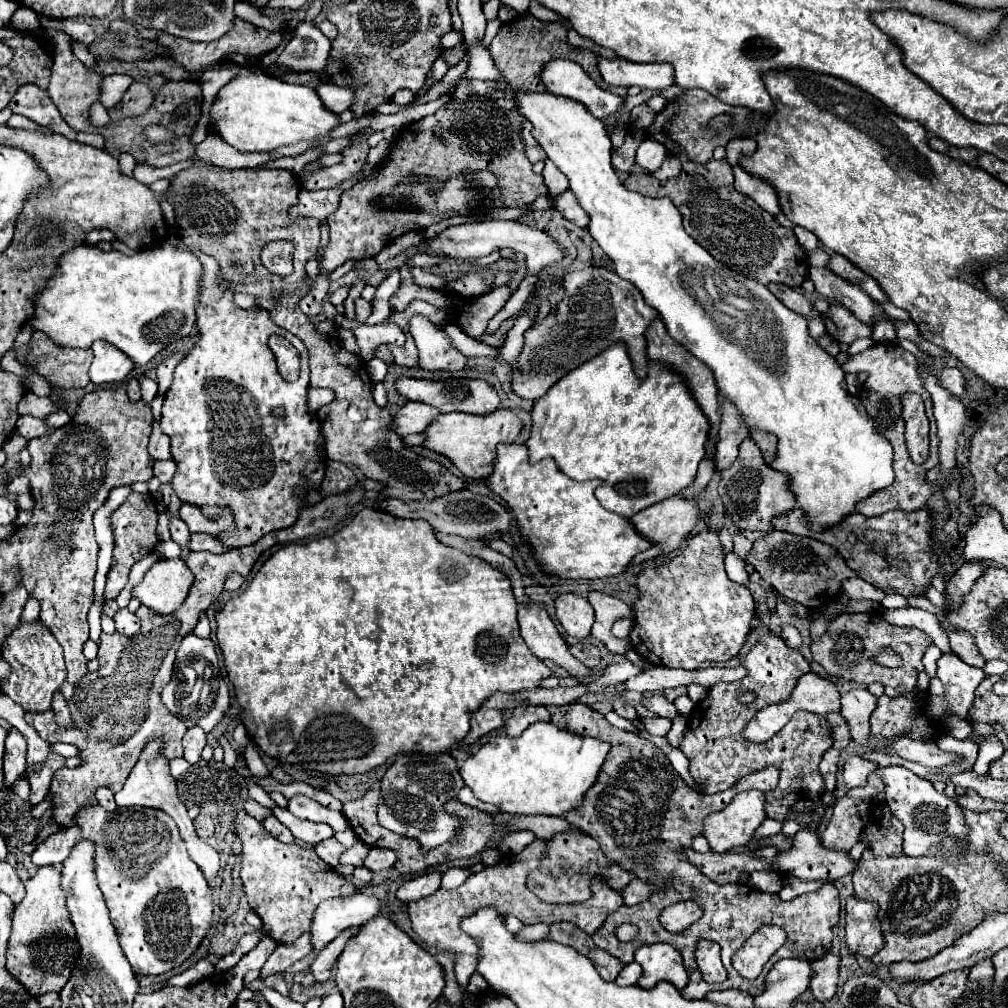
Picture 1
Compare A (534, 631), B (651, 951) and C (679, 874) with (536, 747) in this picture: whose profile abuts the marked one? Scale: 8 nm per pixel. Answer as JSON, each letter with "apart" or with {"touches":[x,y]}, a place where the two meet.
{"A":"apart","B":"apart","C":{"touches":[600,769]}}

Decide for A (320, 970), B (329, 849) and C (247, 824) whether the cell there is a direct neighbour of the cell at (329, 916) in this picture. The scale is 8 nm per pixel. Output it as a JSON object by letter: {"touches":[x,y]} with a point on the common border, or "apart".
{"A":{"touches":[339,934]},"B":"apart","C":{"touches":[325,900]}}

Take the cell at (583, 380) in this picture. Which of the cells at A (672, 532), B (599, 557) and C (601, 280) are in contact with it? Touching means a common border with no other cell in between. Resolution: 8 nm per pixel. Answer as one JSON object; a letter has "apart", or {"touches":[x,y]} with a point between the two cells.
{"A":{"touches":[653,504]},"B":{"touches":[576,480]},"C":{"touches":[593,358]}}

